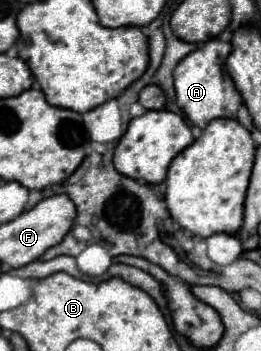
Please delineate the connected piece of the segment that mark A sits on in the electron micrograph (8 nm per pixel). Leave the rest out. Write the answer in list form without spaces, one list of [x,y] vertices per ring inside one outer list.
[[[216,38],[208,40],[202,48],[190,52],[184,60],[180,60],[180,64],[174,70],[176,104],[186,114],[188,122],[198,128],[208,126],[208,122],[212,122],[216,118],[234,118],[242,104],[242,96],[236,90],[234,82],[228,76],[226,66],[224,66],[230,50],[232,50],[232,46],[228,42],[222,42]]]

